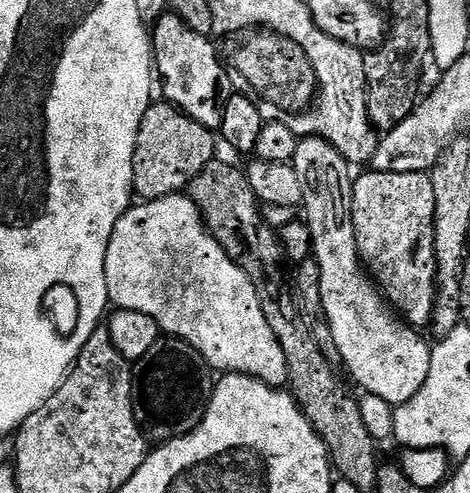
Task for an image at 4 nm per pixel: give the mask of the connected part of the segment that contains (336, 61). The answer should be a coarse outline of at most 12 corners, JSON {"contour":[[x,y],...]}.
{"contour":[[318,31],[305,48],[316,106],[285,118],[299,139],[340,117],[354,167],[380,149],[368,125],[365,55]]}

